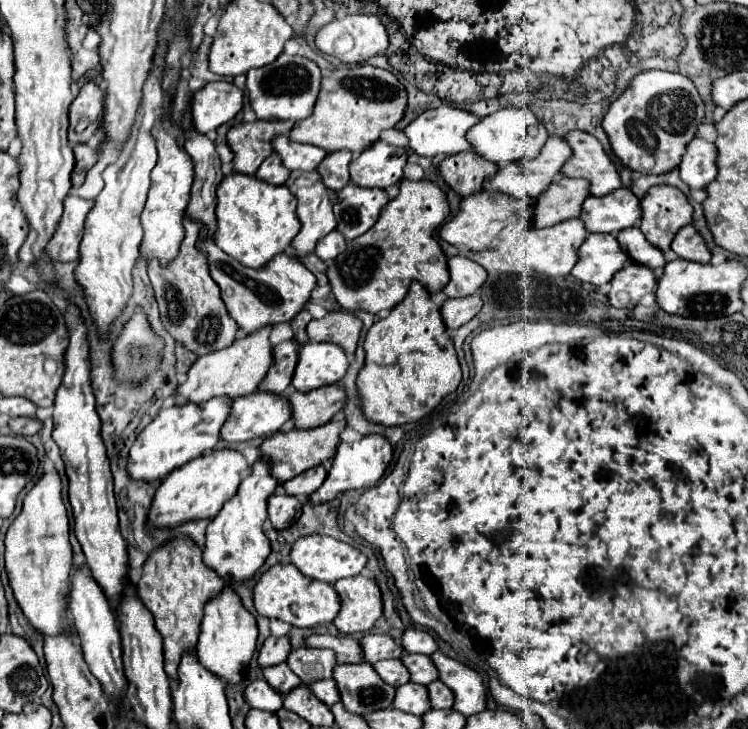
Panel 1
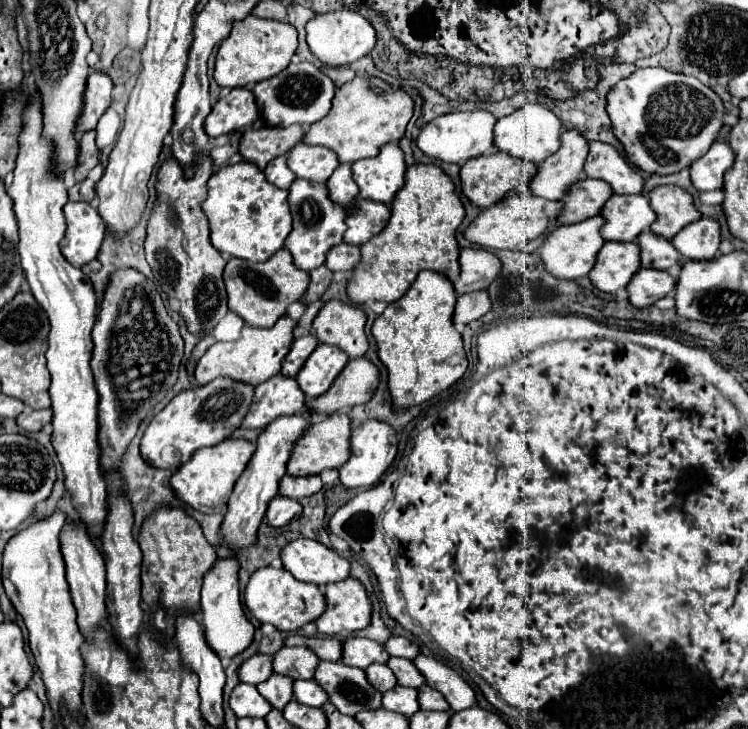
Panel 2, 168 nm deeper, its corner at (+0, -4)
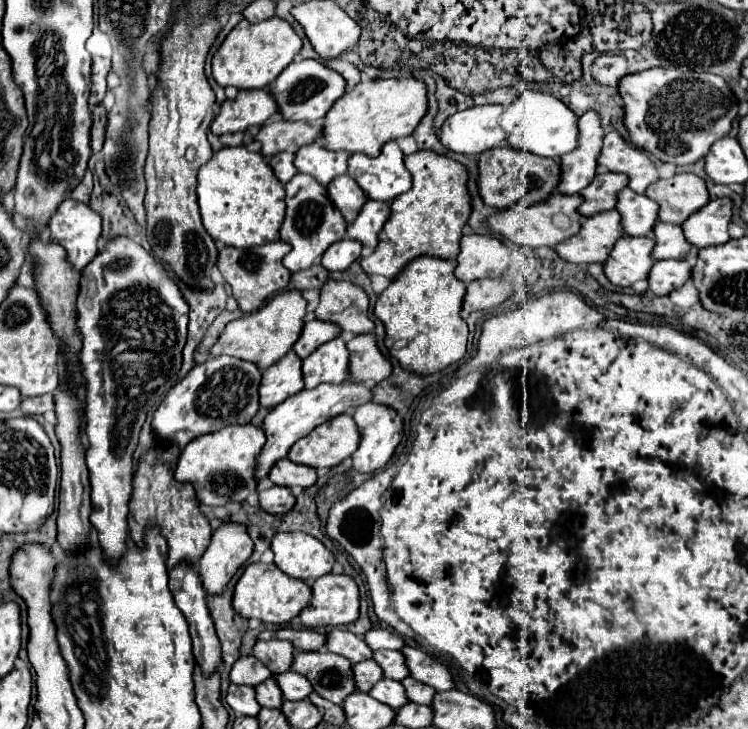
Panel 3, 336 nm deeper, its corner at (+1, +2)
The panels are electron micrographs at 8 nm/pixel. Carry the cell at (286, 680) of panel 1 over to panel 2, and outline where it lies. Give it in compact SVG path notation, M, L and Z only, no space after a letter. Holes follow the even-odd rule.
M274 673L268 681L258 685L258 691L274 709L284 709L286 703L292 699L292 683L292 679Z

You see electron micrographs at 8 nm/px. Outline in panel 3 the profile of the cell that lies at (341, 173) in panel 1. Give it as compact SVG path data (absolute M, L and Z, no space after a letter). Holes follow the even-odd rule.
M347 173L335 177L327 185L327 193L329 193L333 205L343 213L347 223L351 223L355 219L355 213L359 213L363 201L367 201L367 195L363 193L363 189L359 189L359 185L355 185L355 181L351 177L347 177Z

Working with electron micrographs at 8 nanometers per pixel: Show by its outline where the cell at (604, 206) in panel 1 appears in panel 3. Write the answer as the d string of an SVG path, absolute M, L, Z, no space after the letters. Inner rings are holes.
M625 187L619 191L615 209L621 215L625 235L651 235L653 225L657 223L659 205L655 205L655 201L651 201L647 195L639 195Z

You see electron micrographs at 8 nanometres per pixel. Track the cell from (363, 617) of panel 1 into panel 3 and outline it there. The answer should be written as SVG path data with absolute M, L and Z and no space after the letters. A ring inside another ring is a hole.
M327 573L313 583L313 607L301 611L305 627L337 627L359 619L359 587L345 573Z

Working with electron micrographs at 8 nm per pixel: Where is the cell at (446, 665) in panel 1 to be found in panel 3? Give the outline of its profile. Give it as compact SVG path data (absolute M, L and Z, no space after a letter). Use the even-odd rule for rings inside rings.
M403 647L401 653L407 659L407 665L409 665L409 671L411 671L413 679L417 679L417 681L437 689L439 693L455 689L453 675L451 675L451 671L443 663L435 661L425 651L415 649L415 647Z

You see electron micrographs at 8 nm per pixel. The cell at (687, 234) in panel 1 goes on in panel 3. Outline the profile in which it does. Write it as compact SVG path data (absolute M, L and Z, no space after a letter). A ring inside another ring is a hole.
M721 197L711 203L707 203L703 209L693 213L683 225L685 239L693 247L711 247L711 245L721 245L729 241L727 235L727 225L731 221L731 199Z

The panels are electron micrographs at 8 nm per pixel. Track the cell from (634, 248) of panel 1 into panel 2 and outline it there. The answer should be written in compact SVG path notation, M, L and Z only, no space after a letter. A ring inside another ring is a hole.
M644 231L638 237L638 243L642 247L642 267L670 269L680 263L680 253L672 245L672 241L664 239L652 231Z

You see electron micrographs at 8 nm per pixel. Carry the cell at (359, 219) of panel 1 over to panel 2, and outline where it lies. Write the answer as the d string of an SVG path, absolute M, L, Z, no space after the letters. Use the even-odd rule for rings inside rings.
M358 199L356 205L350 209L350 215L346 217L348 229L344 233L344 241L350 245L362 245L368 239L372 239L374 235L378 235L386 227L388 219L390 219L390 207L386 203L372 203L368 199Z

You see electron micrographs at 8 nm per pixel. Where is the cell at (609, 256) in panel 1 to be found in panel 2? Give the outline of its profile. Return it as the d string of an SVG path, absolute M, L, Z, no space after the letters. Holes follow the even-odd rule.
M608 241L600 253L594 269L588 273L592 285L604 293L624 289L634 273L640 269L640 245L636 241L616 243Z

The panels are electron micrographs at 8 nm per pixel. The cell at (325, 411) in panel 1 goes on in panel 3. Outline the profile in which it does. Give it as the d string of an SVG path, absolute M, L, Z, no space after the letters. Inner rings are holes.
M375 335L353 337L349 349L349 375L355 383L379 383L391 375L391 363L381 355Z

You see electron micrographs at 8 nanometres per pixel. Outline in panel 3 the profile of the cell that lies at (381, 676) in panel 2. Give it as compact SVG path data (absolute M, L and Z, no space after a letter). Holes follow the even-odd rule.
M367 659L353 665L353 673L355 673L355 683L359 685L359 691L363 693L369 693L373 685L383 679L383 669L375 663L375 659Z

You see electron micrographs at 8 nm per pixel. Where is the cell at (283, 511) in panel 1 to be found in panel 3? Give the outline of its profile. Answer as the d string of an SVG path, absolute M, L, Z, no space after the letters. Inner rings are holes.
M271 487L259 493L259 503L263 511L271 515L283 515L295 507L295 497L287 487Z

